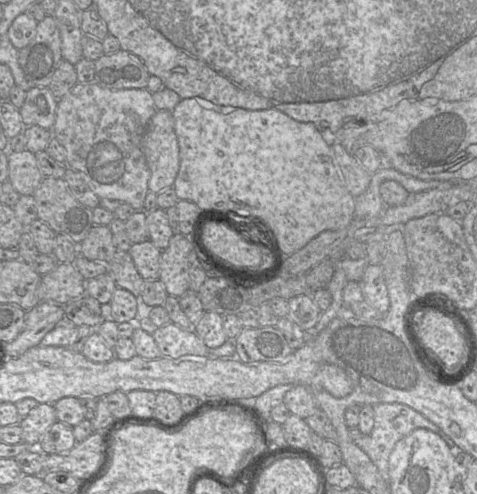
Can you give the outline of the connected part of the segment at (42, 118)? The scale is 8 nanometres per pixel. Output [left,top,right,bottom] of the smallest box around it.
[19,87,58,130]

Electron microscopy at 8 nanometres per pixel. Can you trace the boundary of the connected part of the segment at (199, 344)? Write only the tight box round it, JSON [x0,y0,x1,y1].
[152,322,212,358]

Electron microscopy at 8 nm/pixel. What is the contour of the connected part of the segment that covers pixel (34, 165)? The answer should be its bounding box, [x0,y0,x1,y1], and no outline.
[8,150,43,195]

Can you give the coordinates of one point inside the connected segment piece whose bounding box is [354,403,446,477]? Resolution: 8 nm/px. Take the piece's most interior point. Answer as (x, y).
(392, 421)

